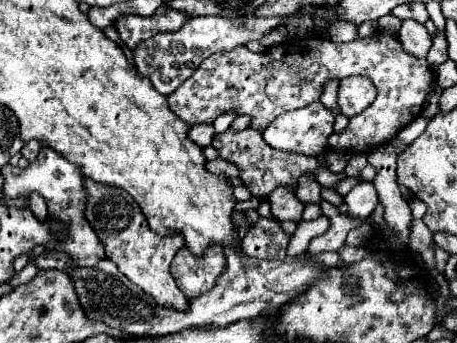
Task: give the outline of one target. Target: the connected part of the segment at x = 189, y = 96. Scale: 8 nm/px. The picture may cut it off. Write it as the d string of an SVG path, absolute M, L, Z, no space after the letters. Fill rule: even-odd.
M376 31L372 37L354 39L350 43L332 43L328 39L308 37L298 39L298 43L270 47L266 53L252 53L248 49L214 53L168 97L168 107L188 125L214 121L218 115L236 109L240 115L252 115L252 129L264 131L276 115L318 101L328 79L350 75L370 77L378 91L376 101L358 117L352 117L342 135L330 135L330 149L352 153L364 153L366 149L388 143L402 127L420 115L422 103L432 87L430 65L424 59L404 53L400 41ZM272 49L278 49L278 57Z

